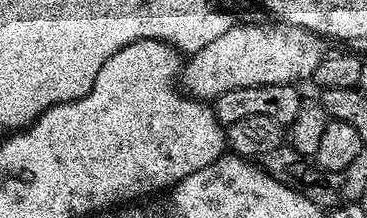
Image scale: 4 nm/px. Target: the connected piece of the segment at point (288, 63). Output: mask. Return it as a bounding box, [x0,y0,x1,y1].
[179,24,327,100]

